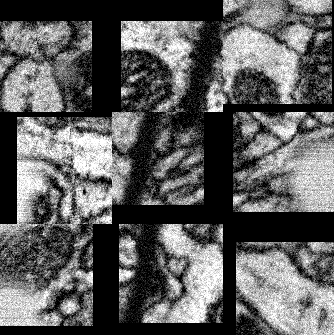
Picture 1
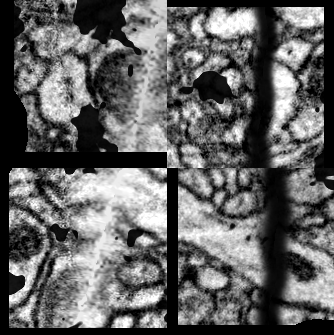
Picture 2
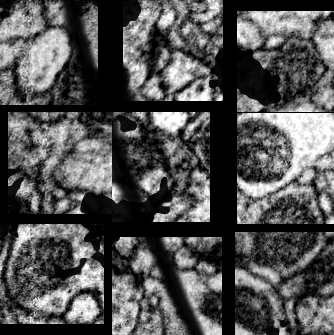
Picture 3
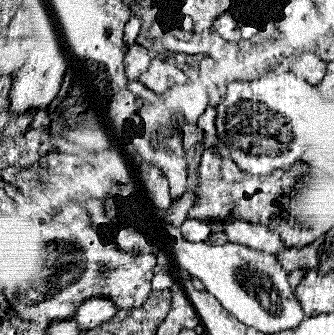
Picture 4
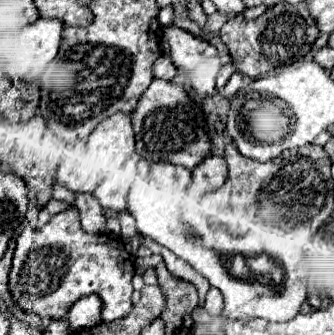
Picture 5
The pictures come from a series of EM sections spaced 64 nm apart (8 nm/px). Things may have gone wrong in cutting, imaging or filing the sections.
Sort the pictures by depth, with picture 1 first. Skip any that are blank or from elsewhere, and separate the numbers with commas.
1, 2, 4, 3, 5

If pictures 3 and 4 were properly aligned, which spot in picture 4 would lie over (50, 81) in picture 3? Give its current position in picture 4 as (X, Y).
(56, 79)

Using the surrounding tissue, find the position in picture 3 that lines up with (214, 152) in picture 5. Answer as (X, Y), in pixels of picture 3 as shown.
(186, 178)

